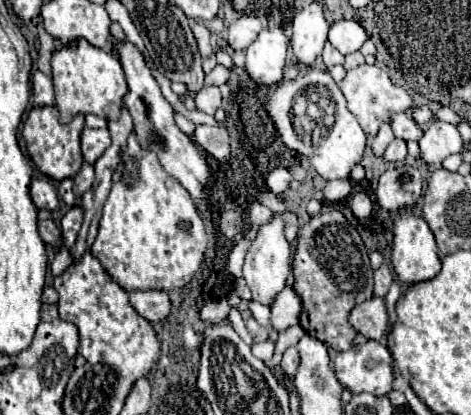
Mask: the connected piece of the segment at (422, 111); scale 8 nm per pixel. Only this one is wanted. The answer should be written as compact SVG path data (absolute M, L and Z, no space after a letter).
M419 106L419 108L413 108L413 120L421 126L421 124L427 124L429 120L433 120L435 116L433 116L433 112L429 112L429 108L427 106Z

